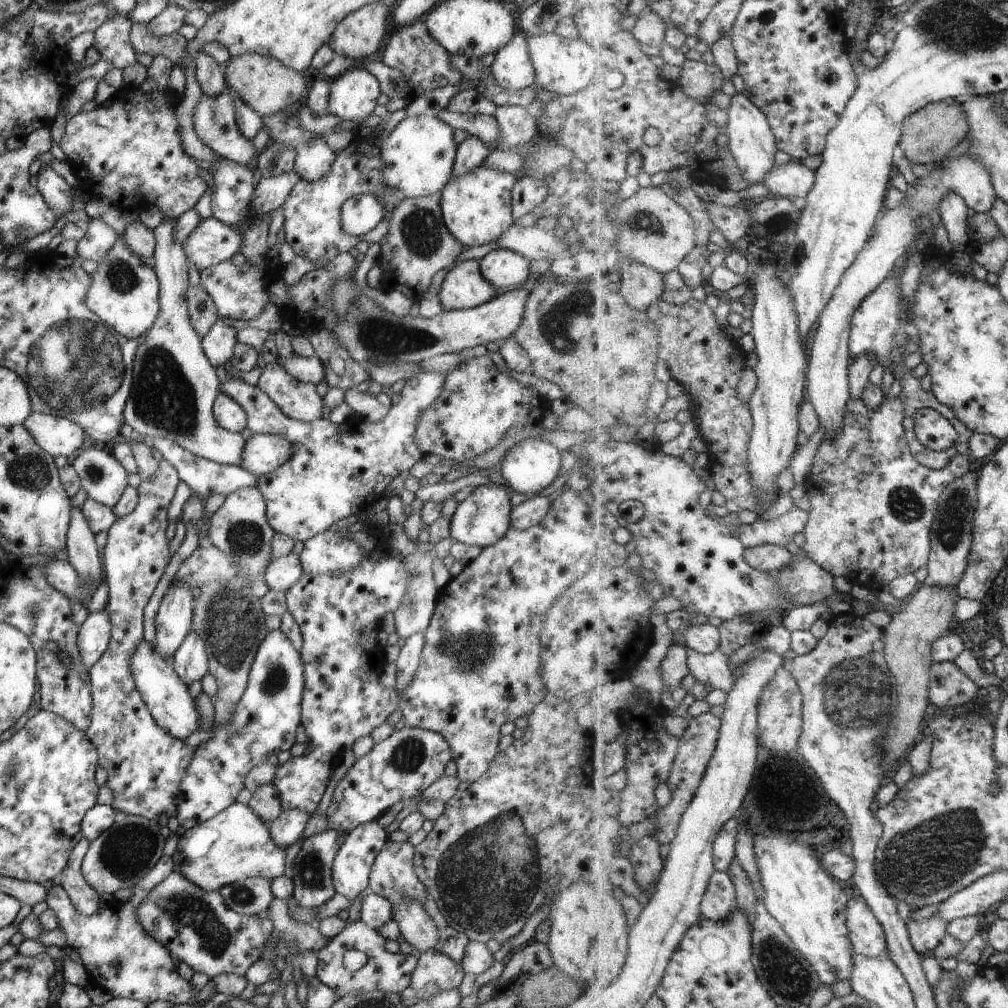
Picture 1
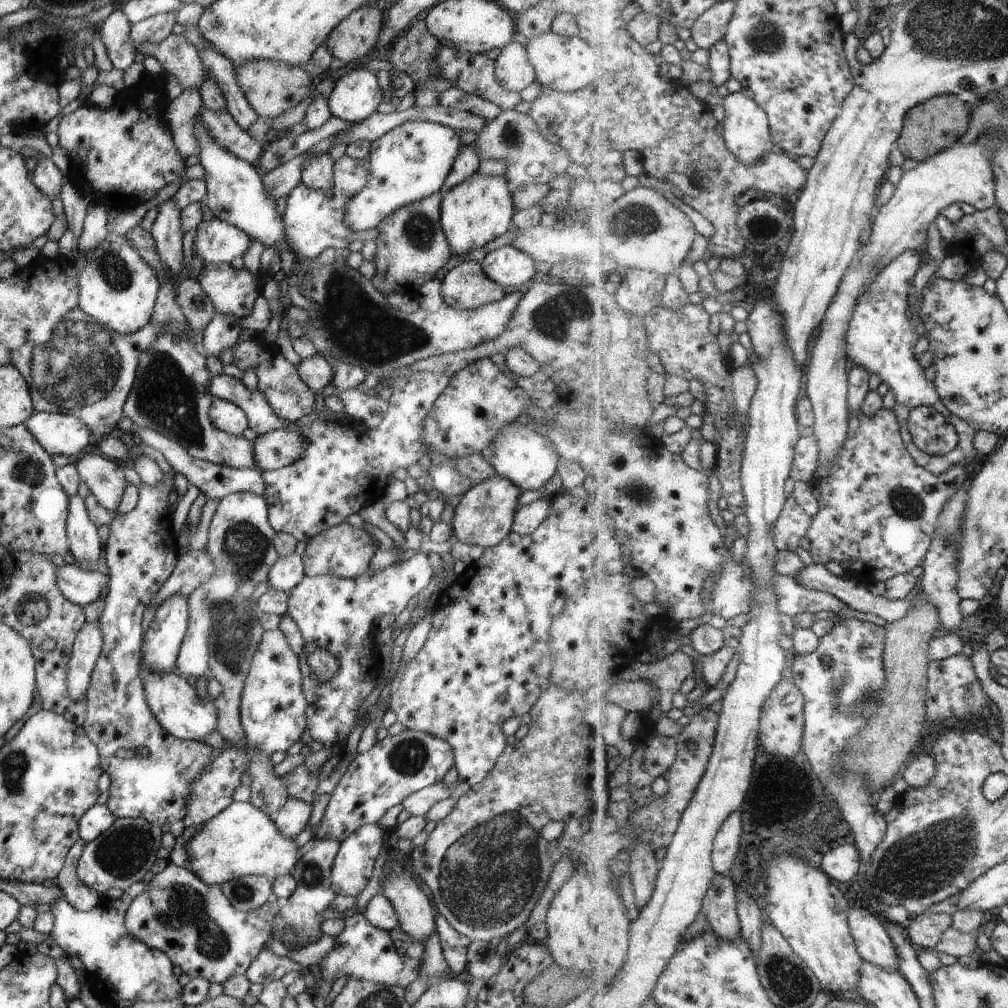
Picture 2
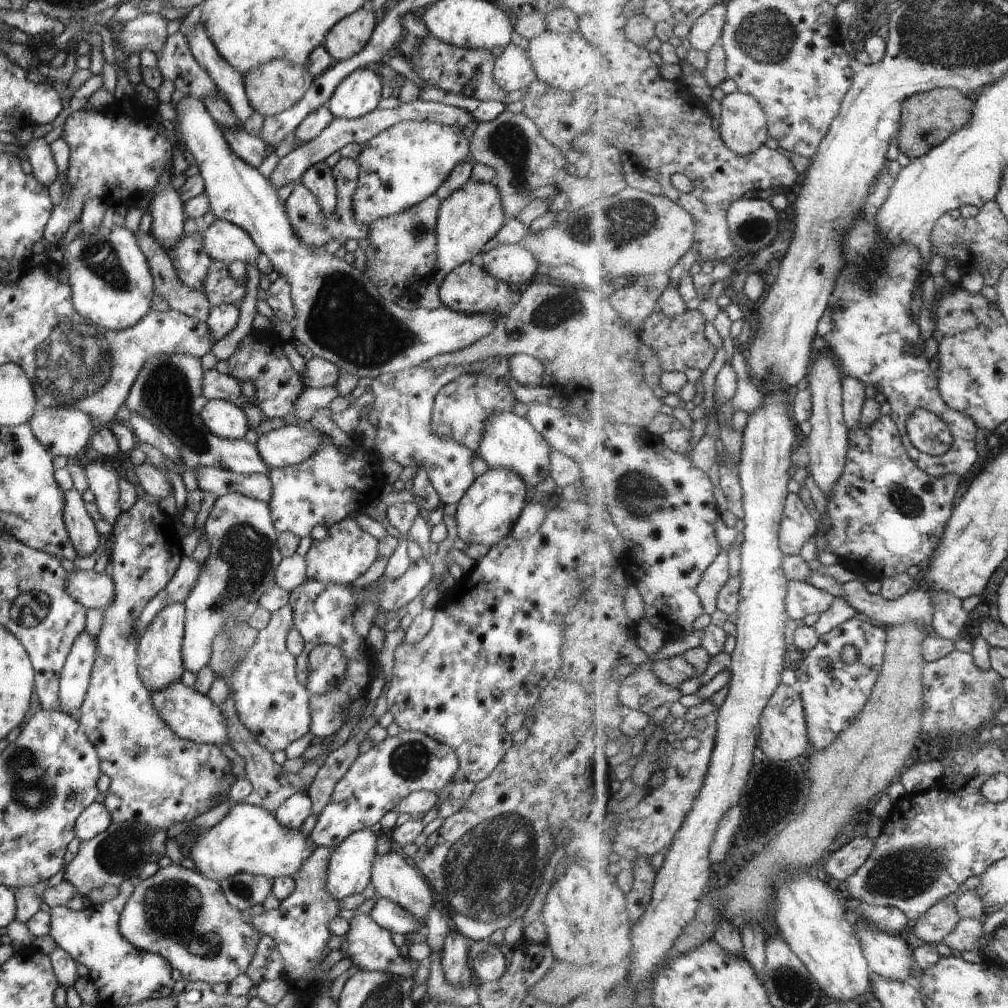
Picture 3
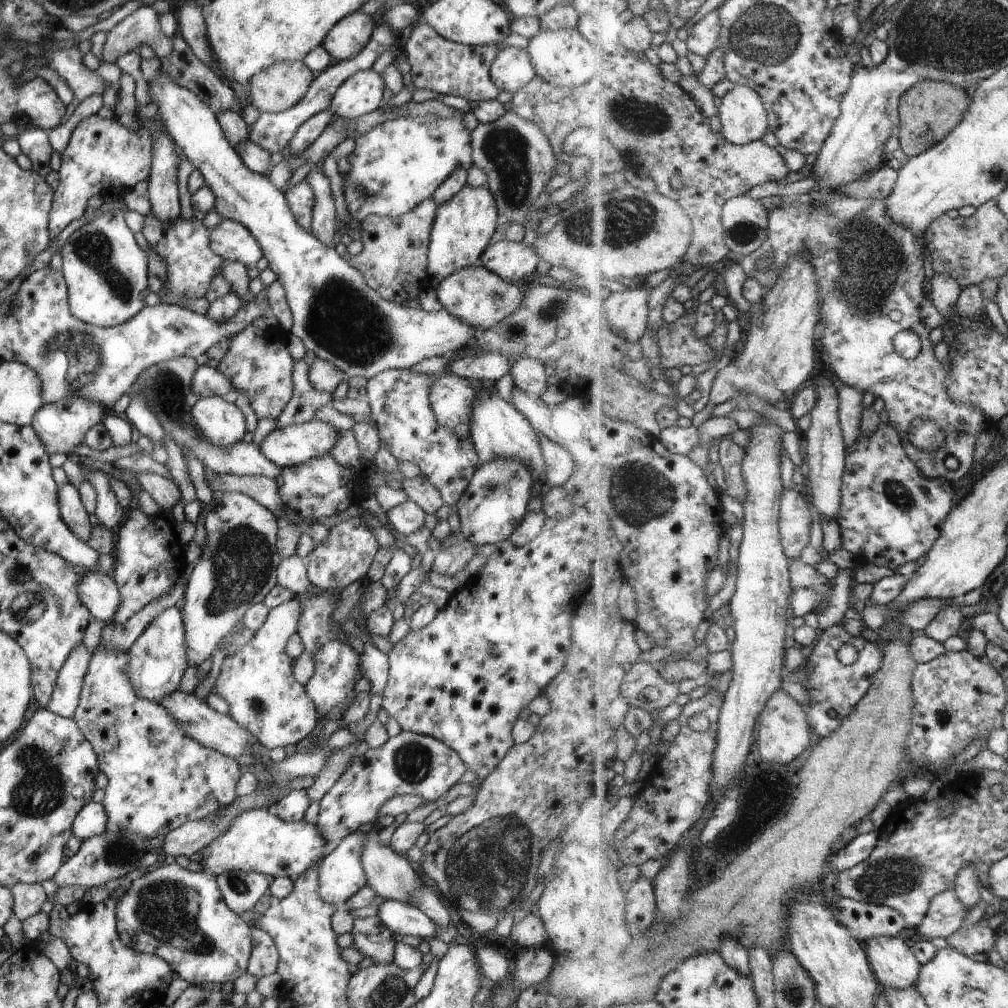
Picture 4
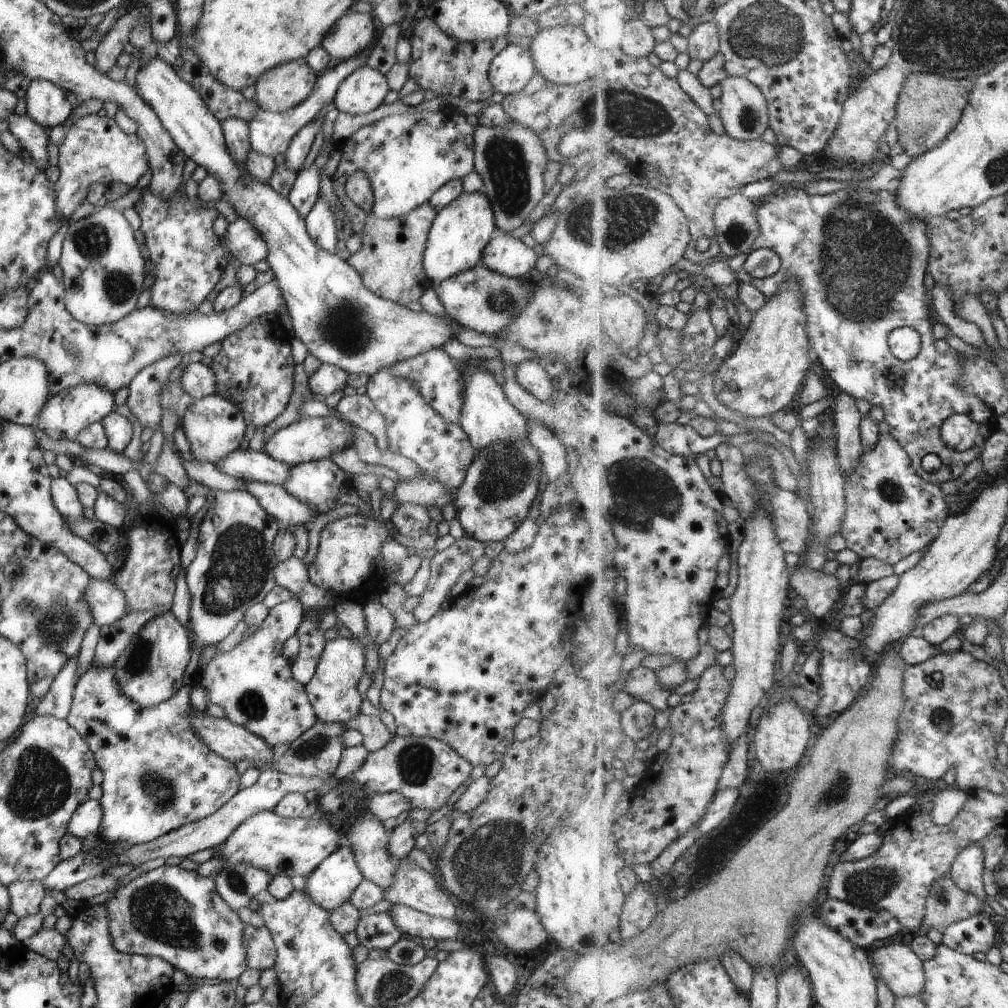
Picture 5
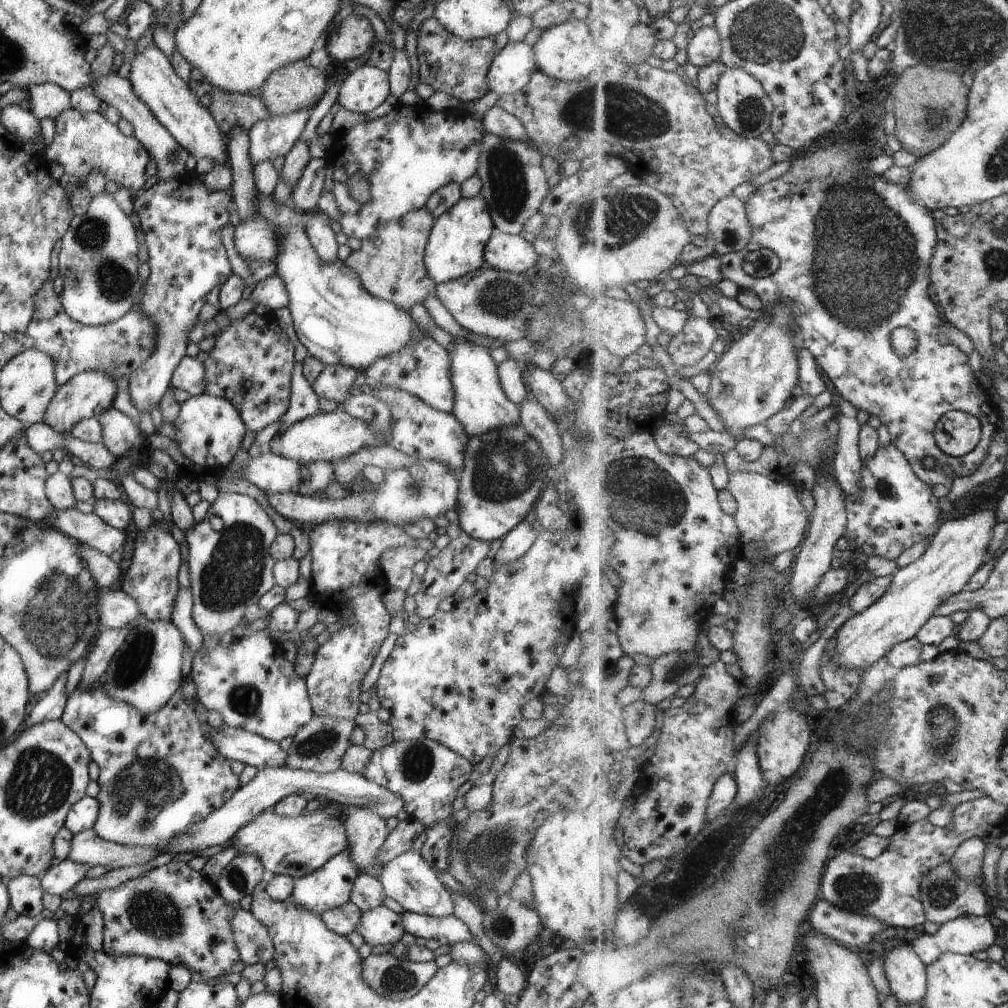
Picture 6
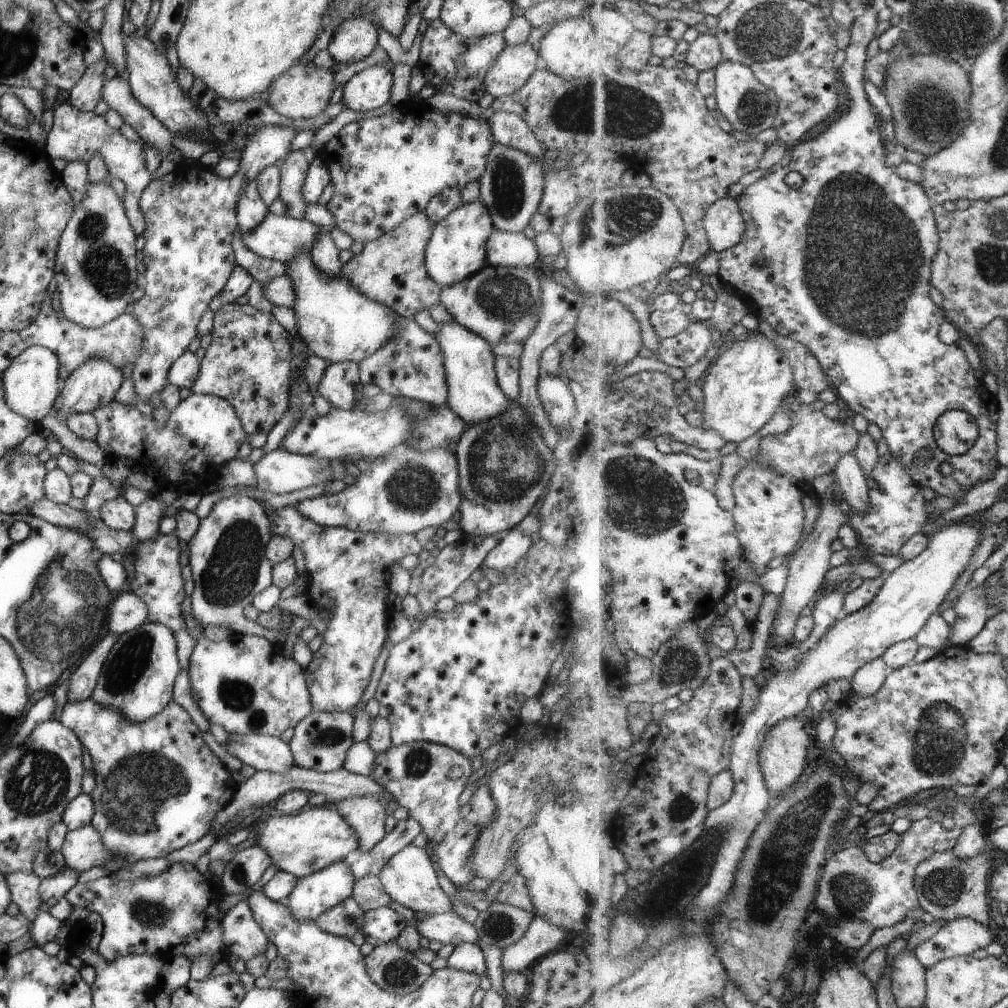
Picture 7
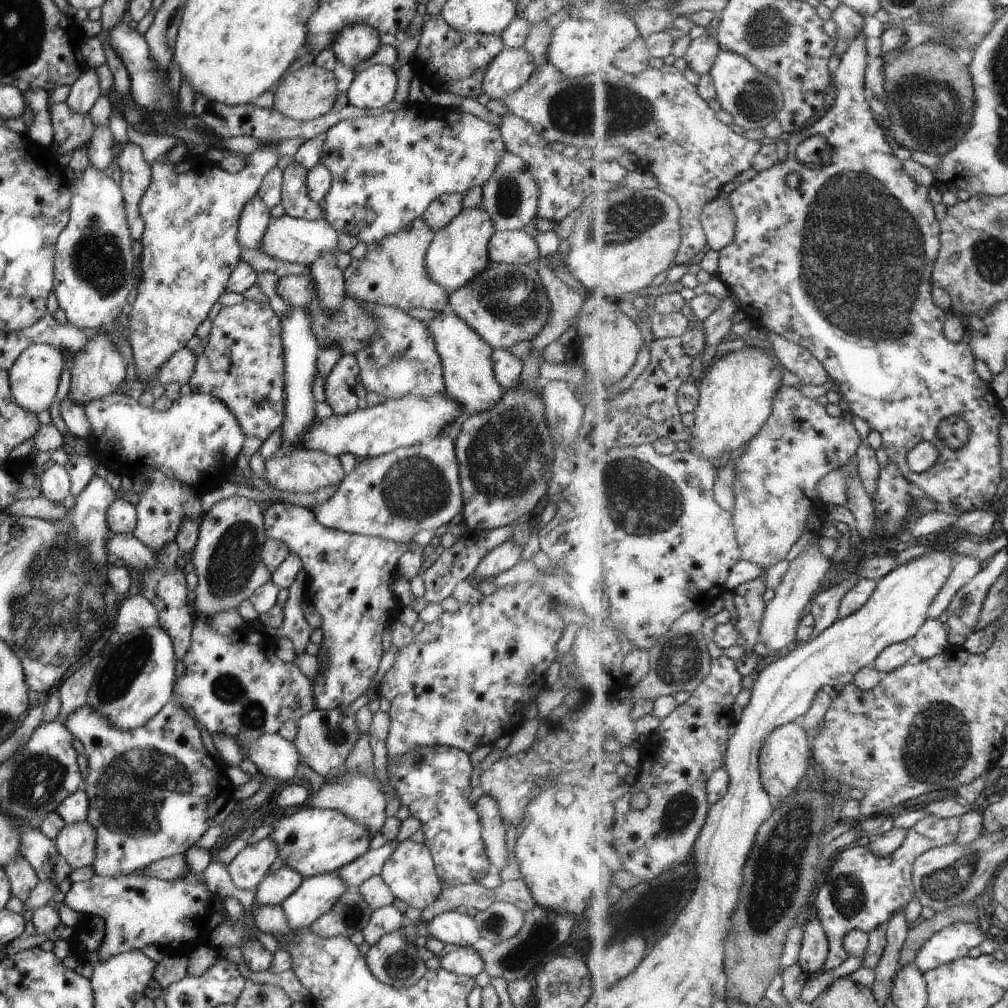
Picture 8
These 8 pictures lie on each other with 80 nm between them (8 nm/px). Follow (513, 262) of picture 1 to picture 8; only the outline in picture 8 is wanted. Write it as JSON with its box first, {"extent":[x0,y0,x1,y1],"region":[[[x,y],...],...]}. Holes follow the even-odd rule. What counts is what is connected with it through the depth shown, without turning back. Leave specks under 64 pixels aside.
{"extent":[487,229,538,265],"region":[[[521,229],[494,231],[487,242],[489,261],[527,265],[538,258],[537,244]]]}

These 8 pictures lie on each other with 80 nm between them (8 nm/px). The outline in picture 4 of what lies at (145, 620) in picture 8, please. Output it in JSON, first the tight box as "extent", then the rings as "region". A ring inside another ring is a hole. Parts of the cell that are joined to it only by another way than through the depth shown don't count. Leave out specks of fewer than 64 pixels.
{"extent":[75,572,121,625],"region":[[[86,572],[75,590],[91,617],[103,625],[114,620],[121,606],[121,596],[112,578],[100,572]]]}

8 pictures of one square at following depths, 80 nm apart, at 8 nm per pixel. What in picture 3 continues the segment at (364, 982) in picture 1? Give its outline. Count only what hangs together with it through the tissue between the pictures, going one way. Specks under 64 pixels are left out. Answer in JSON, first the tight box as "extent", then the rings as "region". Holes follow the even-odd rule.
{"extent":[340,914,417,978],"region":[[[366,914],[355,915],[349,920],[348,924],[349,930],[343,936],[343,944],[341,944],[340,950],[343,957],[351,960],[352,966],[357,966],[357,968],[368,972],[373,970],[387,972],[387,974],[393,974],[397,978],[413,977],[413,972],[417,970],[417,966],[412,966],[412,961],[404,959],[401,951],[393,945],[391,934],[385,928],[377,926]]]}

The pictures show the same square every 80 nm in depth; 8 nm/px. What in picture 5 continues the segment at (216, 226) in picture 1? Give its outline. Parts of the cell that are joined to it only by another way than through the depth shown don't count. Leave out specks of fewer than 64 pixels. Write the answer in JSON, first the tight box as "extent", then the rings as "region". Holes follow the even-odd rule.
{"extent":[219,217,267,267],"region":[[[239,217],[227,224],[224,236],[219,238],[225,254],[236,262],[257,267],[267,254],[267,245],[259,233],[249,221]]]}

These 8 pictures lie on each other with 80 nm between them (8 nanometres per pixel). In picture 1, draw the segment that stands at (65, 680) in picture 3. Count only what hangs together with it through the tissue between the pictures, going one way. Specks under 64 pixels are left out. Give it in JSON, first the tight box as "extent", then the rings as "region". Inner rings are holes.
{"extent":[76,606,110,668],"region":[[[105,606],[88,613],[78,626],[76,647],[82,665],[89,668],[107,648],[110,639],[110,620]]]}

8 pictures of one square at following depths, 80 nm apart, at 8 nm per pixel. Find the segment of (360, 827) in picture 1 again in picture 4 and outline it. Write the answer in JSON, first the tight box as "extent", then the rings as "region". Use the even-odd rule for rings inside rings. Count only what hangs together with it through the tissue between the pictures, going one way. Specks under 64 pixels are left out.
{"extent":[317,833,365,906],"region":[[[363,833],[347,834],[330,847],[329,852],[317,863],[317,896],[325,904],[342,906],[365,882],[361,868]]]}

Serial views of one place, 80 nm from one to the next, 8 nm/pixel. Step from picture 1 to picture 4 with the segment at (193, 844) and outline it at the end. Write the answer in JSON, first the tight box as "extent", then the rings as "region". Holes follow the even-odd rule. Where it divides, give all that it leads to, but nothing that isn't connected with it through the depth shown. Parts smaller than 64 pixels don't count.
{"extent":[199,808,331,878],"region":[[[251,808],[241,812],[237,818],[231,820],[229,828],[209,842],[203,850],[199,850],[199,861],[204,872],[215,876],[225,870],[245,870],[268,875],[271,878],[299,877],[311,864],[318,863],[327,852],[331,844],[323,840],[317,832],[314,823],[304,820],[287,822],[274,816],[271,809]]]}

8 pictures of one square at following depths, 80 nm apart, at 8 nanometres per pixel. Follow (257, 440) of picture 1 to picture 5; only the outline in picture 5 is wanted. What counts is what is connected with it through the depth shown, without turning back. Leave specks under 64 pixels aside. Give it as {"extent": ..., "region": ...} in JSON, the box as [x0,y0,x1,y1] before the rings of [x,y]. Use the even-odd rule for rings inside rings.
{"extent":[261,414,352,466],"region":[[[333,414],[325,417],[303,417],[300,421],[288,424],[267,437],[261,452],[289,466],[328,457],[352,443],[352,432],[349,432],[350,427],[345,423],[346,421]]]}

